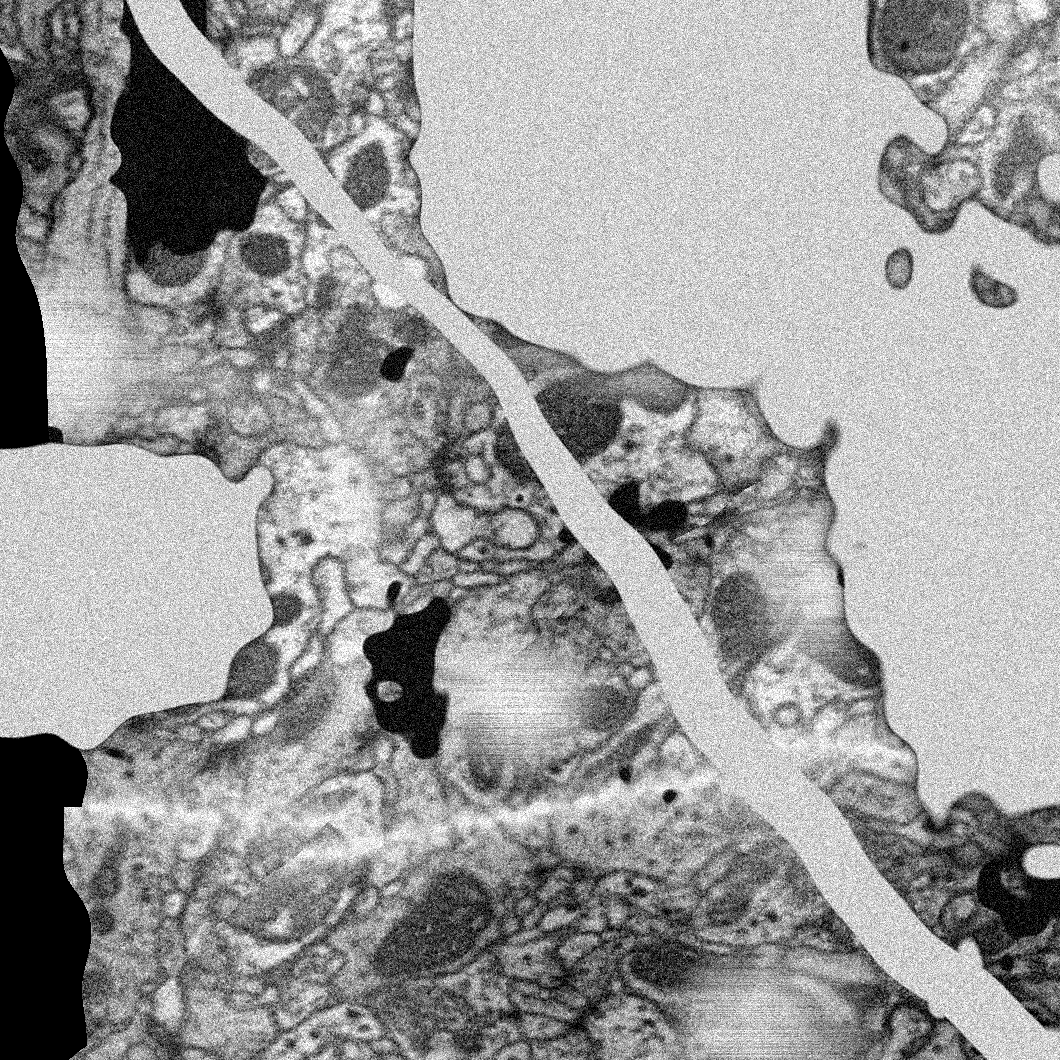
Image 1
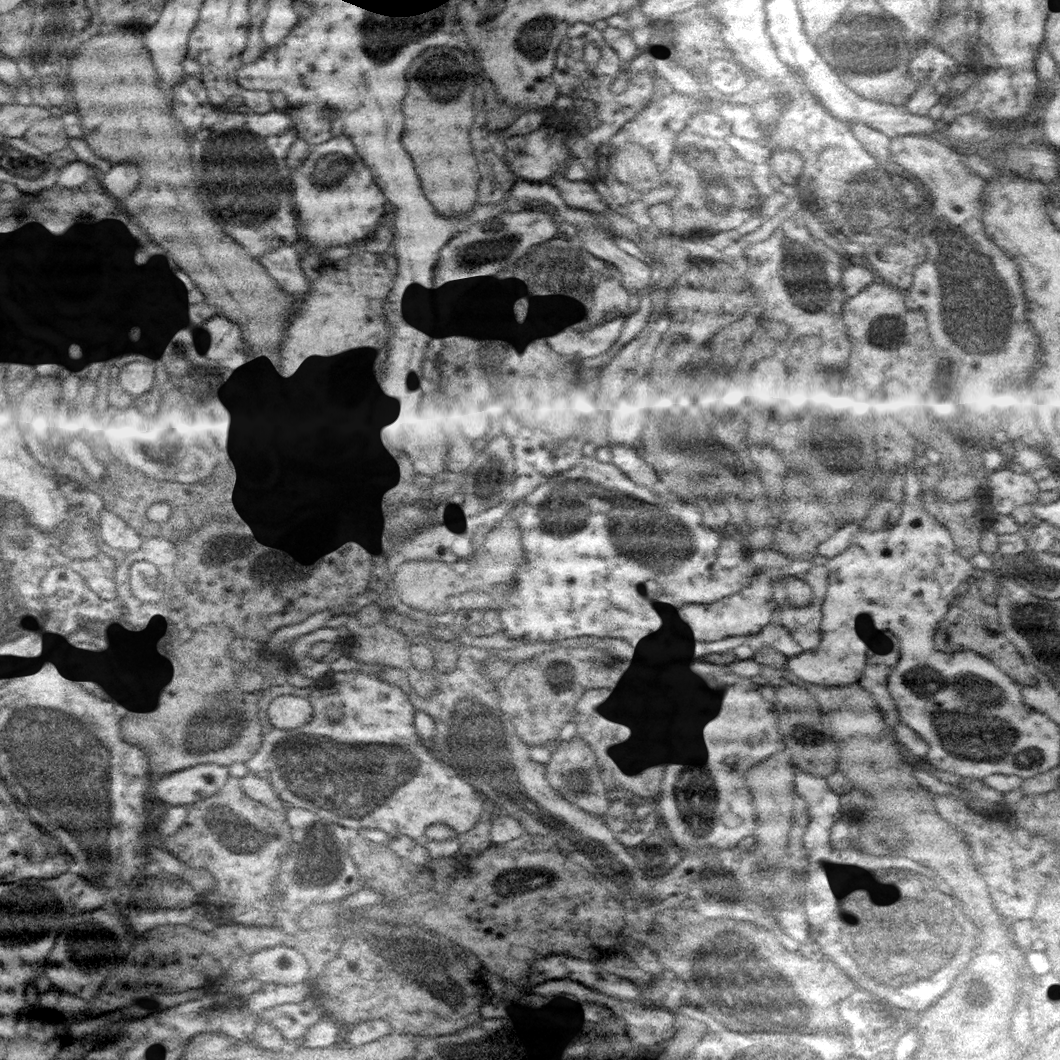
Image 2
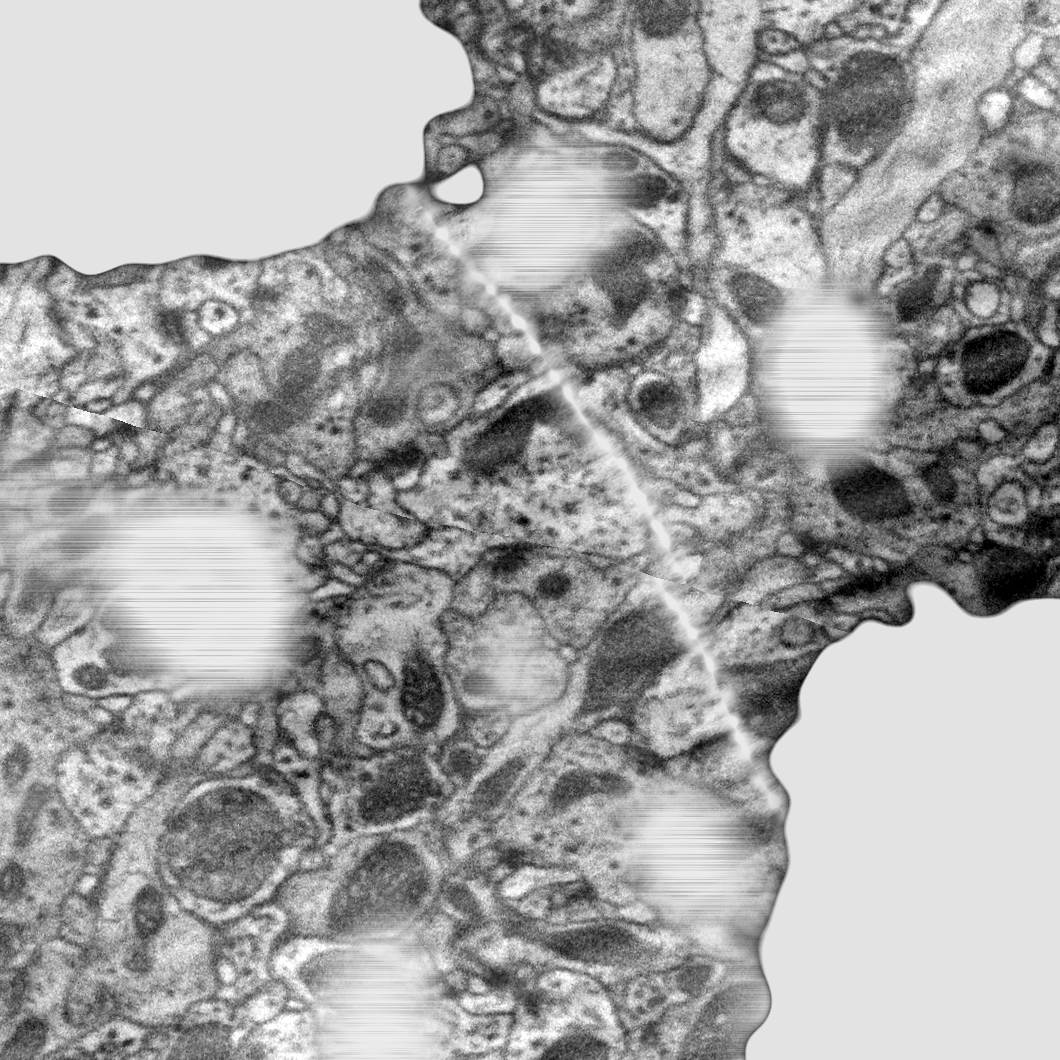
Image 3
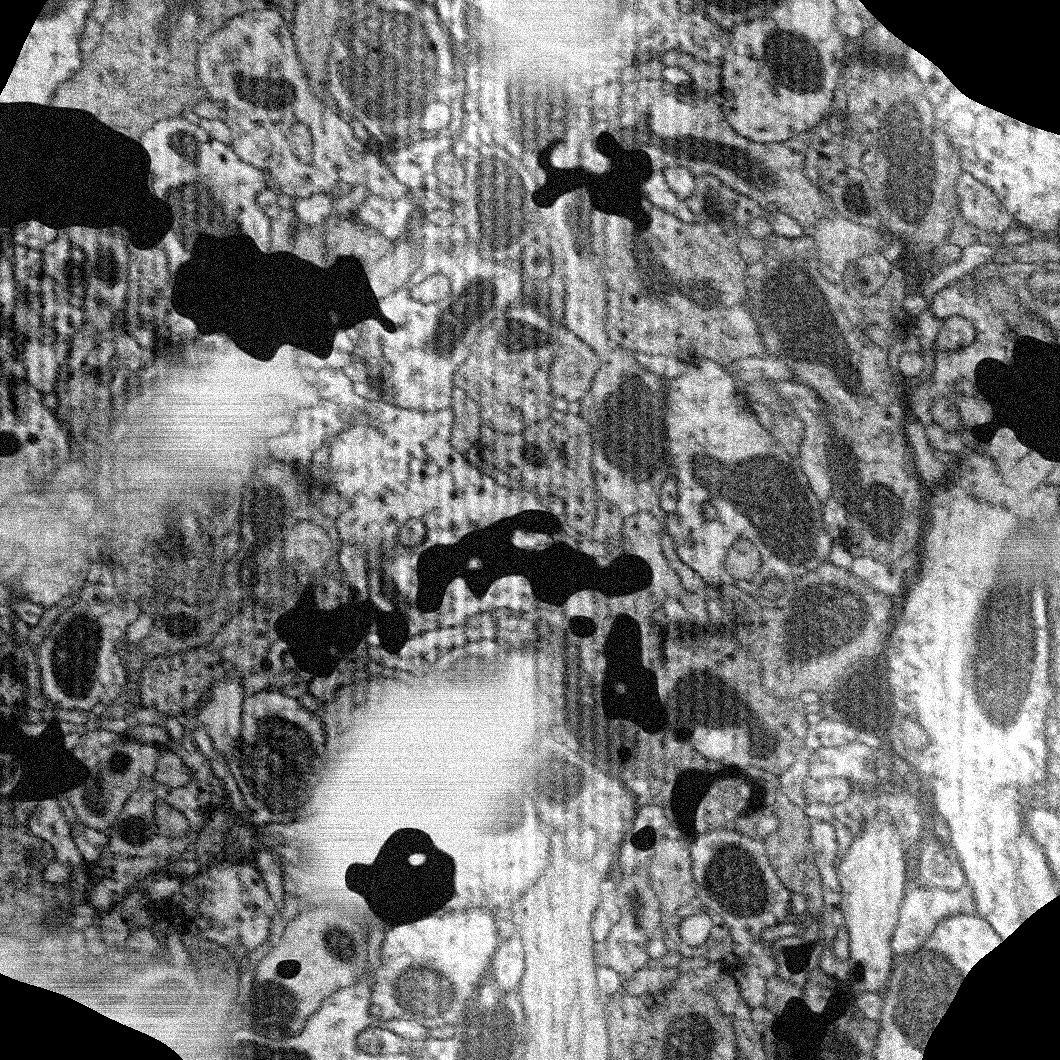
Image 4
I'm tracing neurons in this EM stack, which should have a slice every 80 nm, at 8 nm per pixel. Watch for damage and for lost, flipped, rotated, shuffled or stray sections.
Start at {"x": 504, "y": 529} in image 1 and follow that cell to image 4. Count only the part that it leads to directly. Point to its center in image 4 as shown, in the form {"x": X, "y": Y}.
{"x": 310, "y": 426}

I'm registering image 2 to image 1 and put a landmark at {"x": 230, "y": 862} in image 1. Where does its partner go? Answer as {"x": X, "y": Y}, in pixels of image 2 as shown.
{"x": 983, "y": 927}

